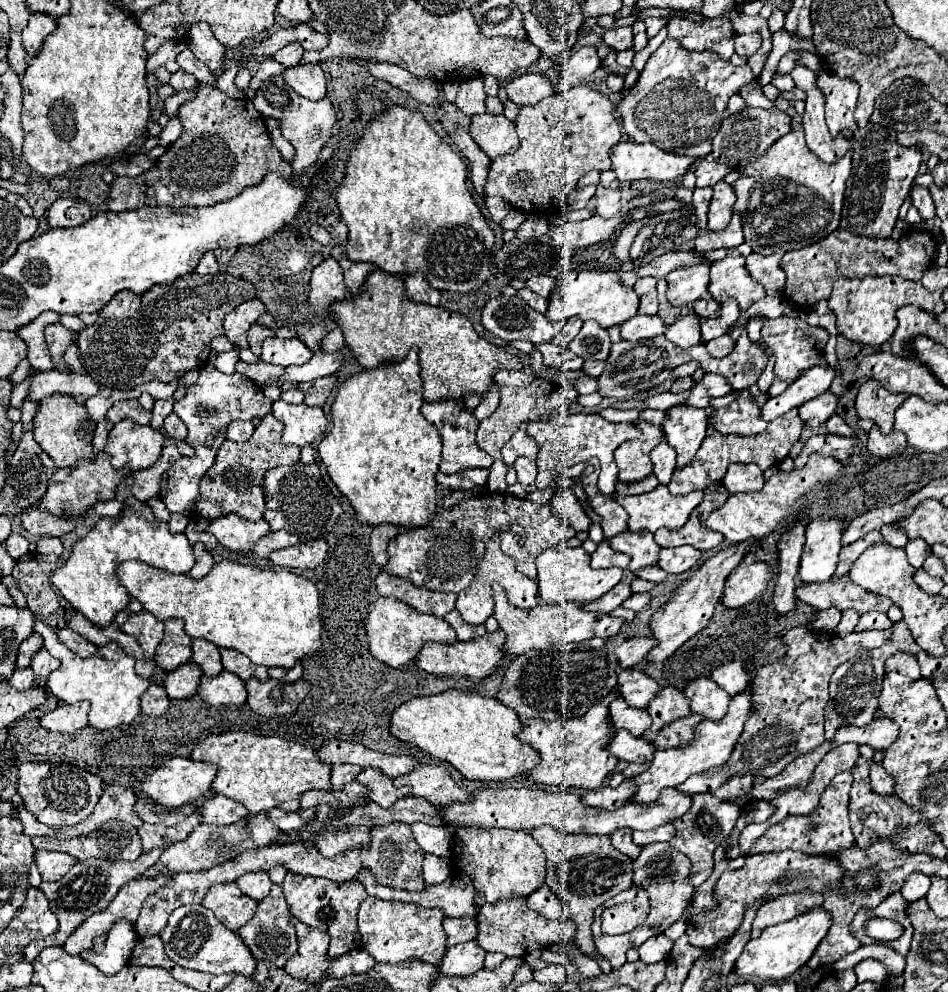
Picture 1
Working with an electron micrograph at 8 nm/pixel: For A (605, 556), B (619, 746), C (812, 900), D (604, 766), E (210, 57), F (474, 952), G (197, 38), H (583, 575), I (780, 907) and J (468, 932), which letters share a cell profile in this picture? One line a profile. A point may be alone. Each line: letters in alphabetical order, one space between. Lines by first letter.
A
B
C I
D
E G
F
H
J

